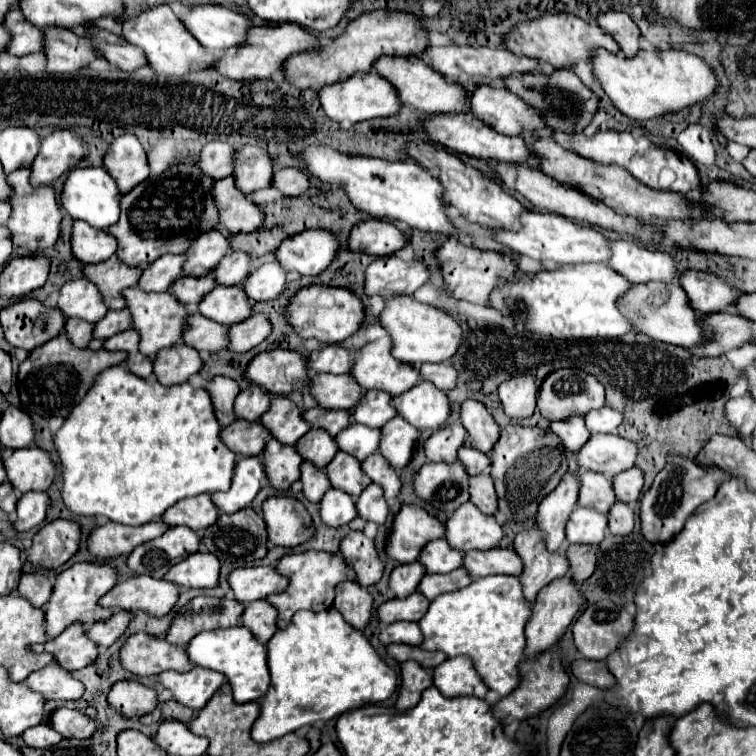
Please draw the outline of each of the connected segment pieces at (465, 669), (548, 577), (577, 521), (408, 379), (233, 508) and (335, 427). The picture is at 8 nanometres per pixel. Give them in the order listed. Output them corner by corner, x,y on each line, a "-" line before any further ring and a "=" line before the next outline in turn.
466,655
446,659
442,665
434,669
434,685
440,689
444,697
458,697
458,695
476,695
484,697
488,693
486,683
476,673
472,659
=
536,525
516,535
514,549
524,561
520,581
524,585
524,595
528,601
536,601
536,595
542,587
568,573
564,547
558,551
548,551
544,543
544,531
540,531
=
576,507
566,525
566,539
570,543
600,543
608,527
608,517
592,507
=
384,337
362,347
352,375
364,389
380,389
392,397
412,389
420,381
420,371
392,357
392,339
=
240,457
236,461
230,489
214,493
212,501
220,507
222,513
236,513
252,503
264,479
266,471
260,457
=
314,407
304,411
304,417
312,423
316,429
326,429
330,435
338,435
344,427
350,425
352,413
344,409
326,409
326,407

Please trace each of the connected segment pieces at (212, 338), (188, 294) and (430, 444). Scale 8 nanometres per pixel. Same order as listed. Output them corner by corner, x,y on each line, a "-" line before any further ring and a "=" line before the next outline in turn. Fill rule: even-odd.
200,313
188,317
184,343
200,353
218,353
228,349
228,325
220,325
=
210,273
210,275
204,275
204,277
182,277
182,279
176,279
172,283
172,289
174,295
178,297
180,303
184,305
198,305
200,299
212,291
216,287
216,277
=
448,425
440,431
434,431
432,437
424,443
426,457
430,461
444,461
454,463
458,459
458,449
464,445
468,433
462,425

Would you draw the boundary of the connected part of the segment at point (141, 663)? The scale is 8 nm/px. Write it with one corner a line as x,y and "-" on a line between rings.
144,631
128,637
126,645
122,647
120,661
128,671
136,675
158,675
166,669
192,669
186,647
172,645
164,637
158,639

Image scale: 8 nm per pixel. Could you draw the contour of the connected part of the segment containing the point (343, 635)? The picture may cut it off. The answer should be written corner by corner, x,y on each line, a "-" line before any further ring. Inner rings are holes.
336,609
318,613
298,611
292,617
288,629
278,629
274,637
266,643
266,647
268,647
268,667
272,675
270,691
274,701
266,701
266,695
262,699
260,717
252,727
252,739
258,743
274,741
286,733
296,731
302,725
312,725
316,721
330,721
350,709
386,701
398,687
396,671
376,653
366,635
350,627
350,623
346,623

